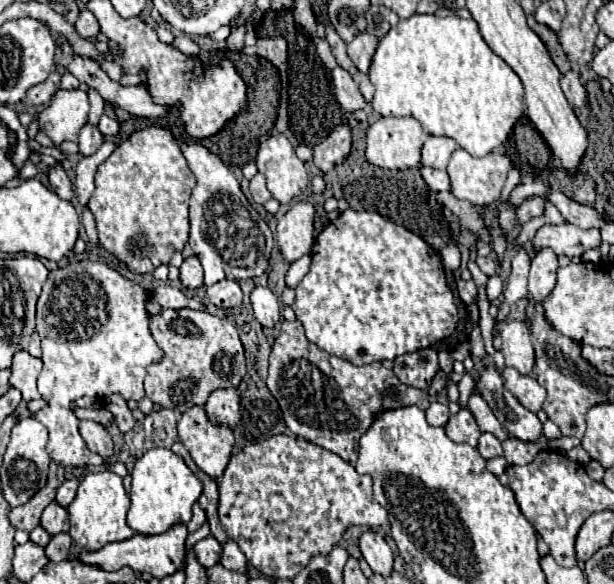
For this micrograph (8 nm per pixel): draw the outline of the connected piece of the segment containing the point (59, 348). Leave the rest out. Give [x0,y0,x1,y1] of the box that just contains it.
[35,262,163,468]

